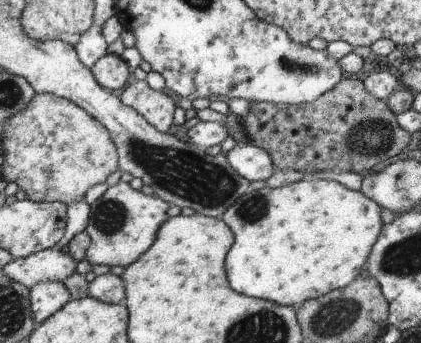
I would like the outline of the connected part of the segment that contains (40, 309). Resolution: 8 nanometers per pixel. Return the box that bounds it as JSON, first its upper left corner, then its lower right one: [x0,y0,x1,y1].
[29,282,70,324]

